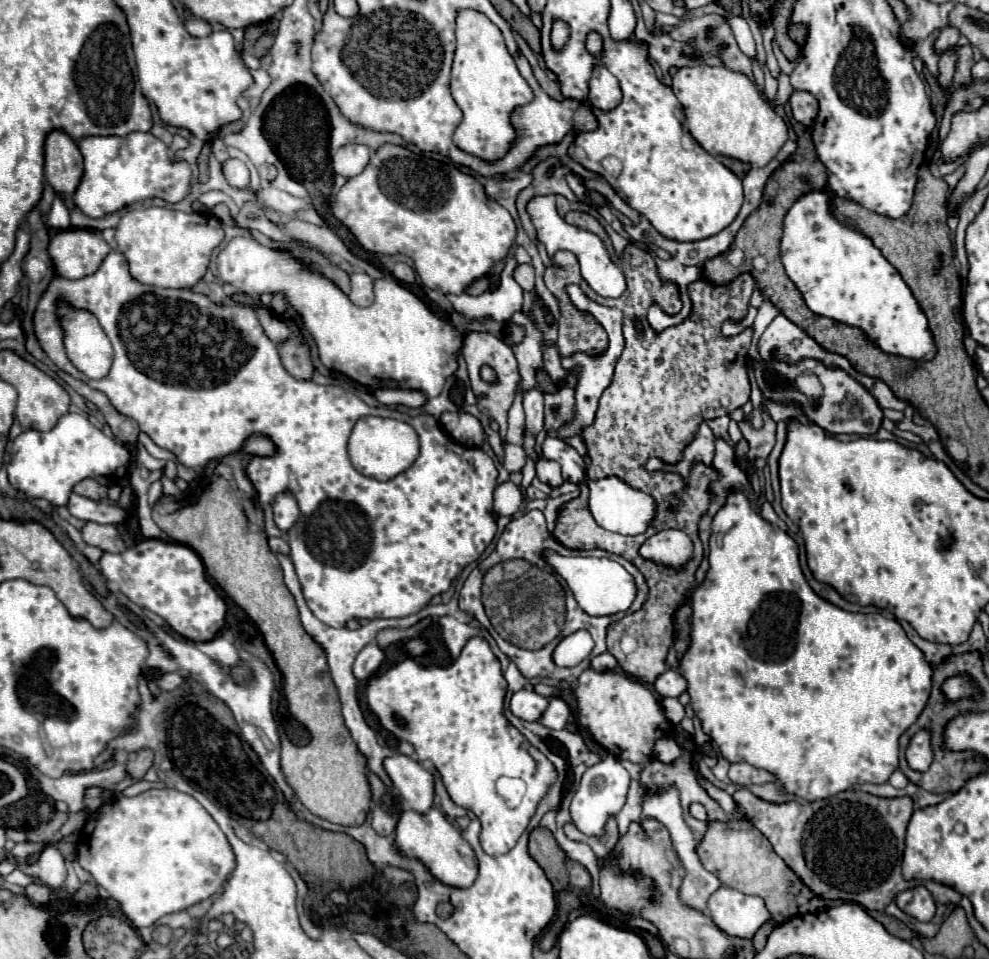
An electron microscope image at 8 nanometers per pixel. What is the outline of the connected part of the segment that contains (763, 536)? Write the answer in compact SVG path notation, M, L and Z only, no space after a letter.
M743 494L729 496L727 504L713 518L713 532L709 542L709 572L707 578L693 592L691 608L691 648L681 658L679 672L689 682L689 696L695 714L701 718L703 732L713 738L719 746L721 754L729 762L747 762L755 768L765 768L783 782L785 790L797 794L805 800L821 800L843 792L855 784L883 784L899 766L899 736L917 720L921 714L929 690L931 690L931 666L925 660L923 652L907 638L897 620L883 618L881 614L853 614L837 608L835 604L823 600L813 592L807 584L801 566L799 566L799 546L797 542L777 526L763 520L751 506Z

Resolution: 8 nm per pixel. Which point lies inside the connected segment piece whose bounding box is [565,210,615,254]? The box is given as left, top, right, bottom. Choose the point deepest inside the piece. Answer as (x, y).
(582, 219)

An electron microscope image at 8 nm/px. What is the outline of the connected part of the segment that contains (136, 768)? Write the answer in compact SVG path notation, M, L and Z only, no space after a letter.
M141 748L141 750L129 754L127 772L129 772L133 778L143 778L143 774L149 770L151 764L153 764L153 750Z

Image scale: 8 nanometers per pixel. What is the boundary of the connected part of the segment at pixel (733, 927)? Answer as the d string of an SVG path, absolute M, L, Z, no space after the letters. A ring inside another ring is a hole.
M721 886L709 898L709 916L725 934L749 940L771 918L763 898L743 894L729 886Z

